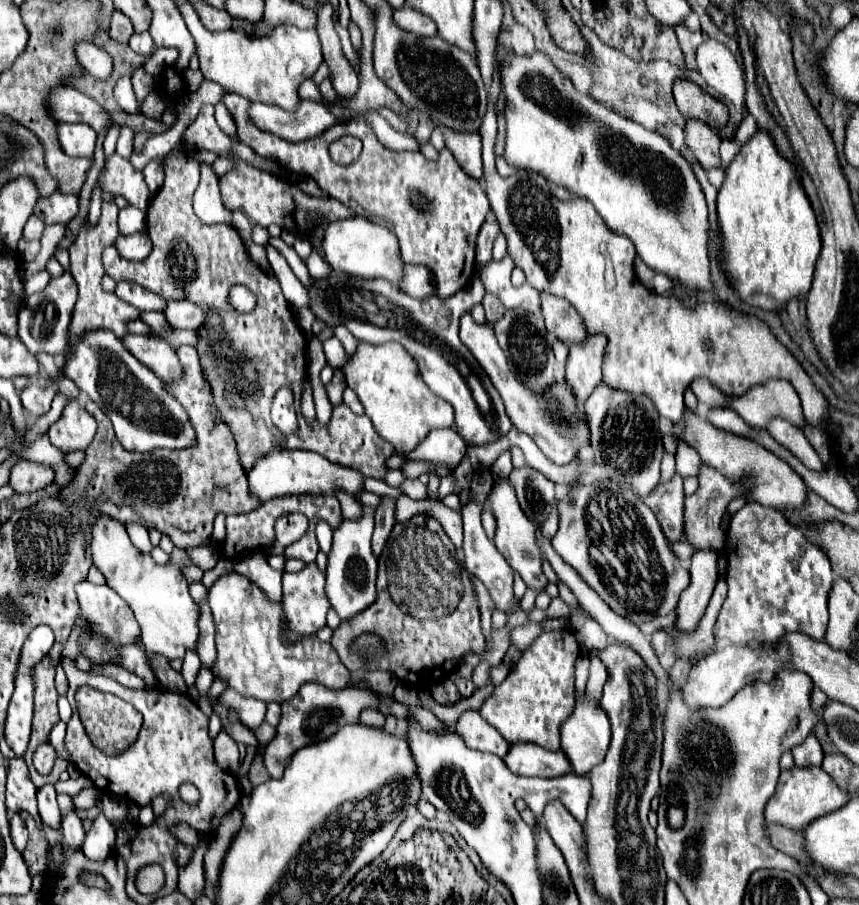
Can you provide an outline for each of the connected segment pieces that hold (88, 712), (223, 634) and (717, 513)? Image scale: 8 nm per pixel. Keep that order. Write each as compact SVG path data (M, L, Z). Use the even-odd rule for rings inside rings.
M79 688L77 694L75 694L75 700L77 700L77 708L79 708L79 716L83 720L83 726L89 734L89 738L93 740L95 746L99 746L103 752L119 752L123 748L127 748L139 728L141 728L141 718L137 716L142 716L132 705L123 701L113 694L103 694L95 688Z
M229 572L217 578L209 588L207 600L215 620L217 644L217 660L211 668L213 676L241 696L281 704L293 698L305 682L319 682L325 688L357 686L373 692L367 680L355 684L333 646L321 642L317 636L309 636L297 644L285 644L285 610L281 608L281 602L271 602L265 592L245 576Z
M701 462L697 478L699 478L697 492L685 498L685 538L697 548L715 548L719 552L725 546L725 532L719 528L721 516L727 512L727 504L733 498L739 496L745 498L745 488L733 488L733 484L725 480L725 476L713 472L713 468L709 468L705 462Z

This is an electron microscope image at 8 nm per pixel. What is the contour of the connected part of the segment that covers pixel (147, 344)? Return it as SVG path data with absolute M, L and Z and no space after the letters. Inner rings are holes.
M129 334L125 336L123 344L139 362L149 366L161 380L169 382L181 376L181 366L177 362L175 350L167 342L159 338Z

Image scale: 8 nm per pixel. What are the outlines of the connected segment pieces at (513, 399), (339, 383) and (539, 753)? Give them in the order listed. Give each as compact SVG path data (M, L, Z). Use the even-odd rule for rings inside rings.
M465 312L465 316L461 316L461 320L459 320L459 336L465 342L465 346L473 352L473 356L477 358L481 368L487 372L487 376L491 378L497 392L501 394L507 416L511 418L513 426L519 428L521 432L529 434L549 460L553 460L557 466L565 466L577 456L577 452L581 448L589 446L589 424L585 420L585 414L579 418L581 406L577 408L577 404L575 404L577 396L573 396L573 392L569 392L569 384L565 384L565 380L557 380L553 386L545 388L545 392L541 392L541 396L533 396L533 392L529 392L529 388L525 388L525 382L519 376L513 376L513 372L505 360L505 354L501 352L501 346L497 344L495 334L489 326L477 324L473 320L473 316L469 312Z
M335 372L333 380L327 386L327 394L329 394L331 404L339 404L341 402L341 396L343 396L343 390L345 390L345 380L343 378L345 378L343 372Z
M513 744L509 756L503 760L519 776L557 778L571 772L569 760L565 760L565 752L551 752L537 744Z

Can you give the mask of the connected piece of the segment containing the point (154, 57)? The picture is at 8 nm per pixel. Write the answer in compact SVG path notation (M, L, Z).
M158 48L144 64L146 72L153 76L161 73L167 66L171 66L178 58L179 52L175 48Z

